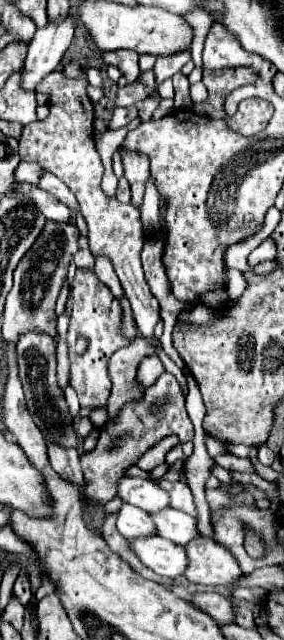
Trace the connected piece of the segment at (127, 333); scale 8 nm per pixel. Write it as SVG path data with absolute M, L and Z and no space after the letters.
M123 294L121 298L121 308L123 308L123 324L121 324L121 334L127 340L133 340L137 336L137 328L135 328L135 320L133 320L133 312L131 312L131 304L129 298Z

